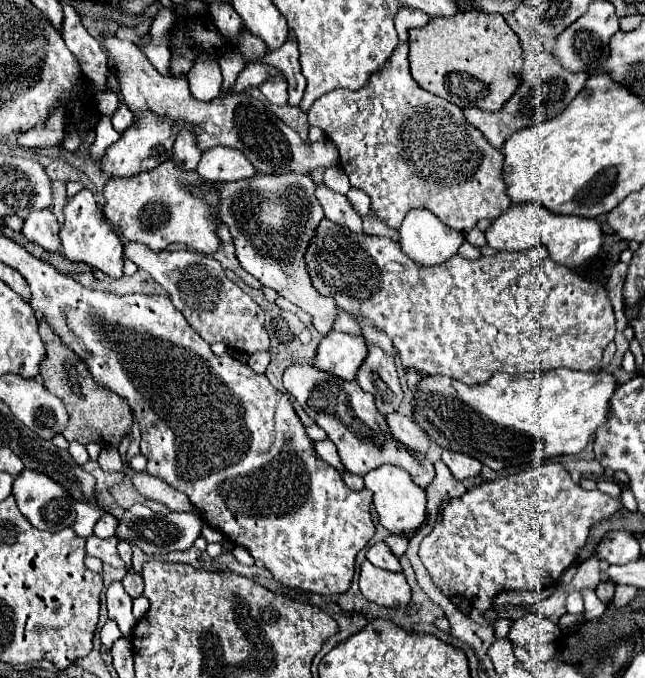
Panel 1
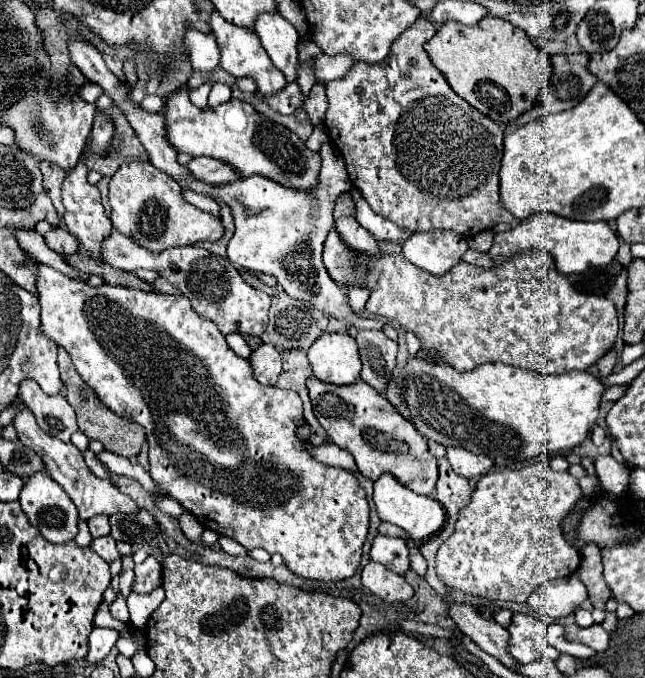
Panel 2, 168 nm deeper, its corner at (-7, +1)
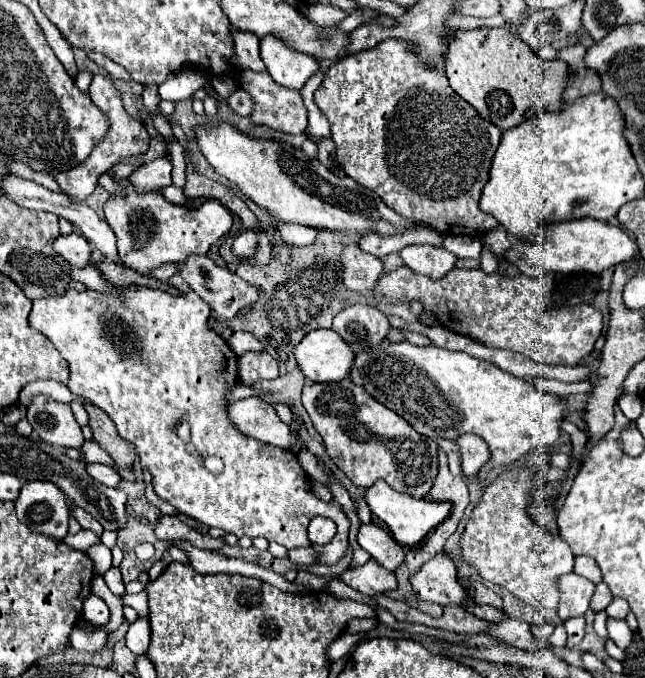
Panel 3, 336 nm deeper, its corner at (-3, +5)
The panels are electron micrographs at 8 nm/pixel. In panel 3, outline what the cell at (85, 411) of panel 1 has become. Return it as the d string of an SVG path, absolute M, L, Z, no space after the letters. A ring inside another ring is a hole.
M81 400L81 402L89 414L89 426L93 430L93 440L115 460L117 468L129 468L133 464L133 460L137 458L135 446L125 442L117 434L113 420L103 410L99 410L97 406L93 406L87 400Z

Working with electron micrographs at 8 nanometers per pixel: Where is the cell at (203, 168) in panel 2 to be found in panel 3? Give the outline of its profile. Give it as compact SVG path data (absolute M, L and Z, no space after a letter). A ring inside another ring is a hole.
M157 158L149 164L143 164L139 170L131 174L133 186L137 190L151 190L151 188L165 188L171 184L171 170L173 164L169 158Z

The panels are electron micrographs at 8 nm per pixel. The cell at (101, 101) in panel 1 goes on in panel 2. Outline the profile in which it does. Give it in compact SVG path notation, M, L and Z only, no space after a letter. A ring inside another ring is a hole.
M94 84L94 87L82 87L78 92L78 96L89 103L95 103L95 100L97 100L101 94L104 94L103 88L96 84Z

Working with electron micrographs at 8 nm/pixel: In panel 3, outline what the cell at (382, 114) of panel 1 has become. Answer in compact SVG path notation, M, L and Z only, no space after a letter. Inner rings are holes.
M387 38L379 42L377 48L337 60L317 88L315 104L331 124L339 168L343 168L349 178L375 192L399 216L431 226L437 232L461 236L479 236L499 226L493 216L481 212L479 198L489 180L501 130L481 118L459 94L453 94L445 72L421 62L413 42Z

